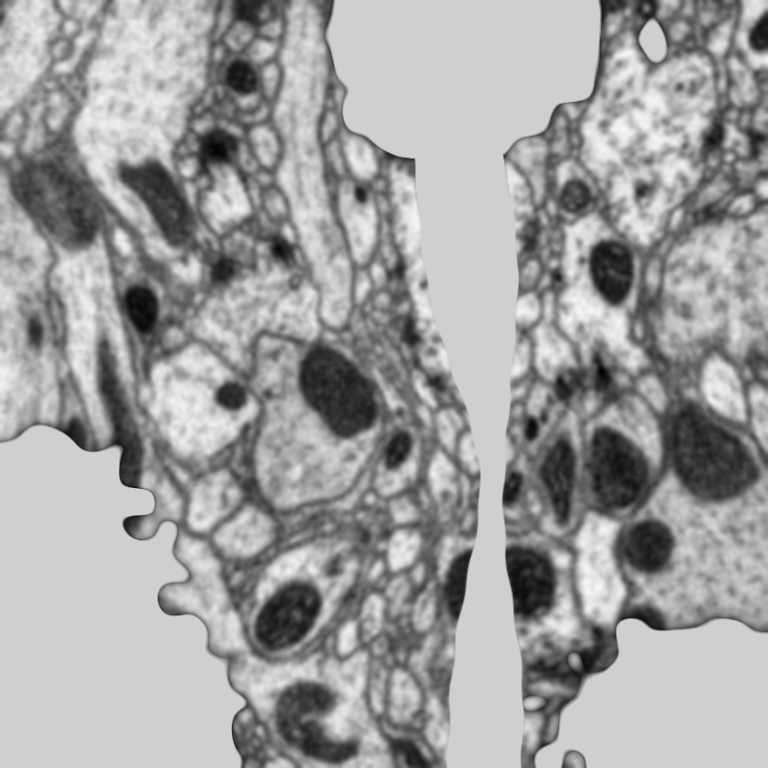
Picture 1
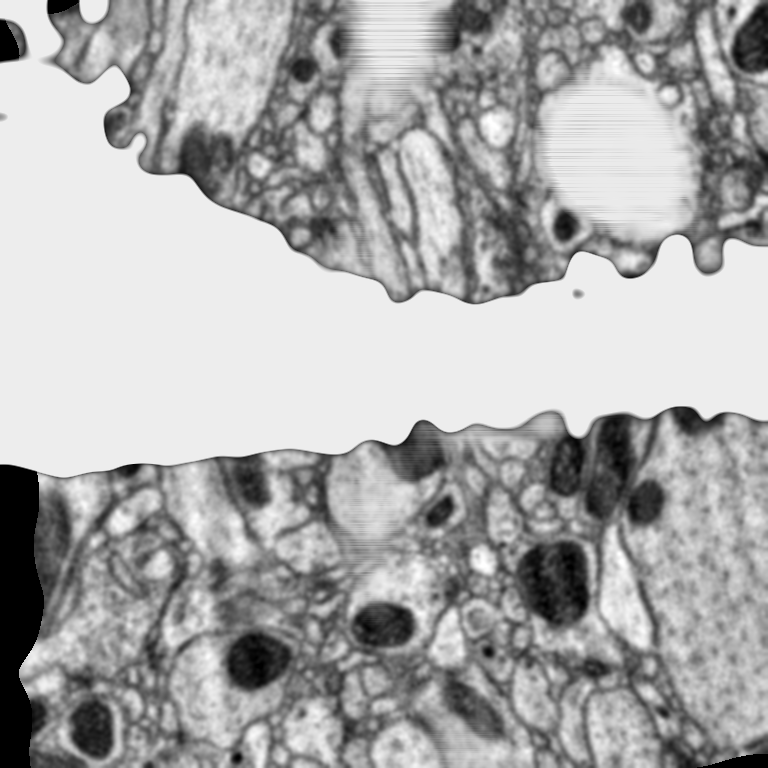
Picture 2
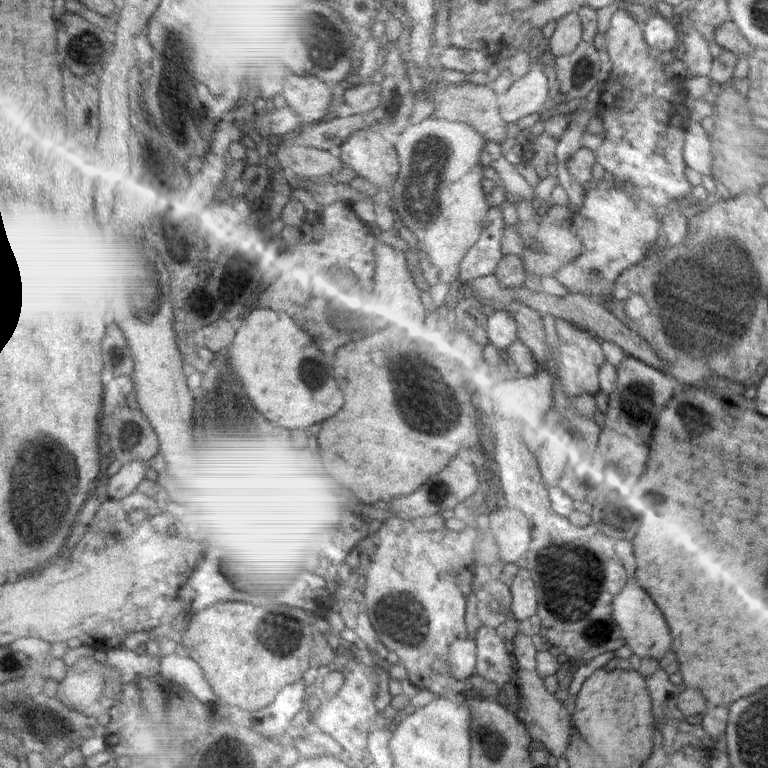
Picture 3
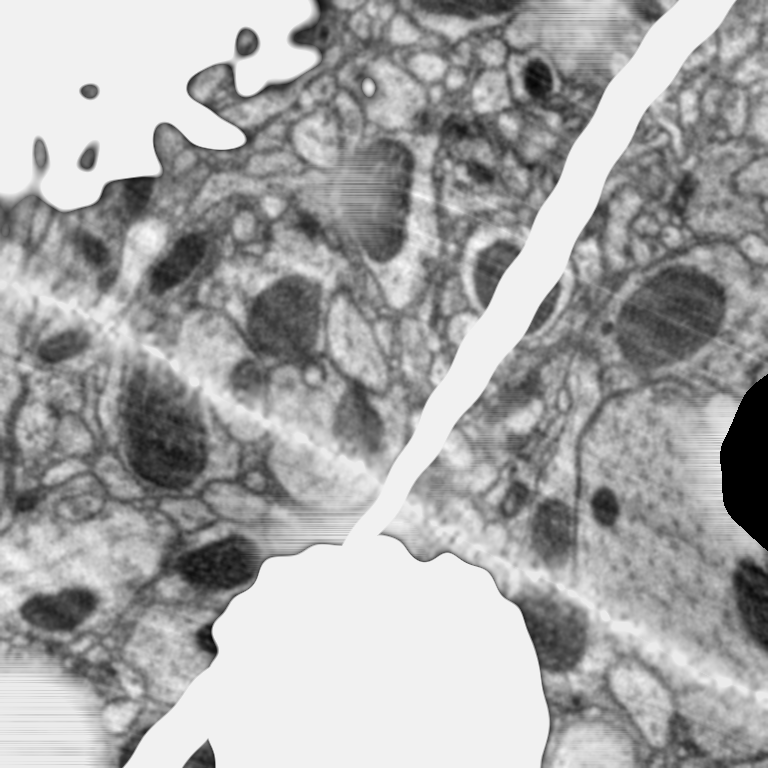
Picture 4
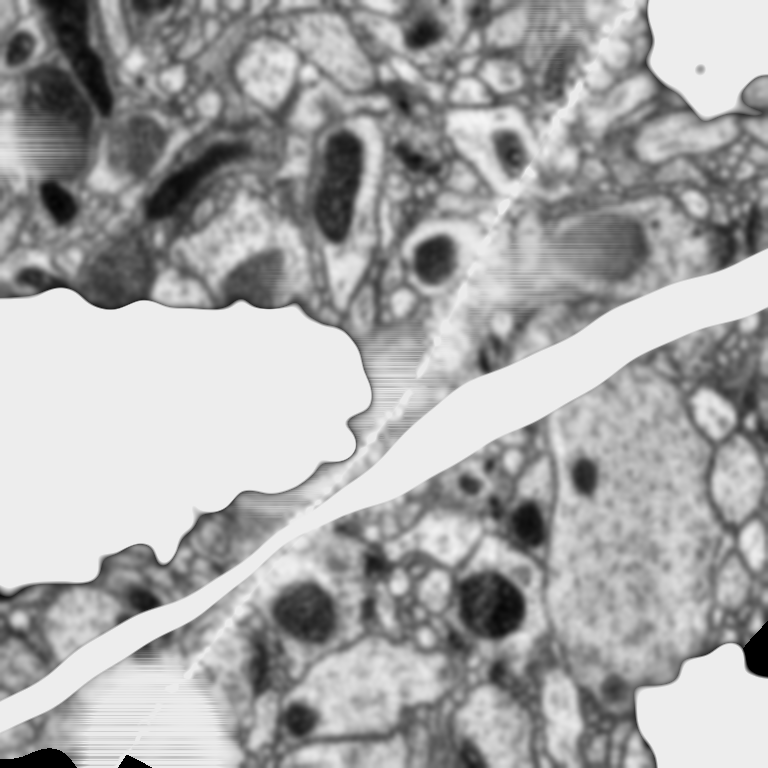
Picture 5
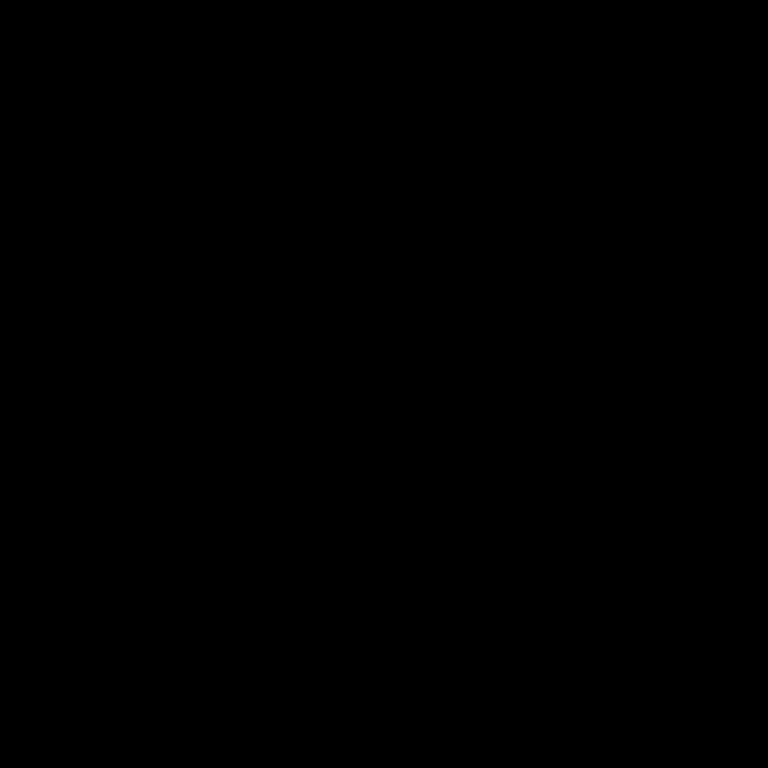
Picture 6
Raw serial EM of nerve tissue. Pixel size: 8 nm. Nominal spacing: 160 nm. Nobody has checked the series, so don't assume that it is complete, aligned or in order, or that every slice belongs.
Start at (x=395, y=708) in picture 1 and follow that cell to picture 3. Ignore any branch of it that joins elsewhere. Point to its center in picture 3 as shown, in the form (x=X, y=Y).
(x=549, y=723)

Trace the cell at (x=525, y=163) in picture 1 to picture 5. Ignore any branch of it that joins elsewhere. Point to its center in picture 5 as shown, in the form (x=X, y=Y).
(x=326, y=40)

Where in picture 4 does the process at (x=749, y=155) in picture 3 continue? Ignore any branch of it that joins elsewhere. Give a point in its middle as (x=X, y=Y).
(x=710, y=206)

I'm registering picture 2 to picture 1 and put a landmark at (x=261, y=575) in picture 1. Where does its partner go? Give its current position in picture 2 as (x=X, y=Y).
(x=340, y=586)

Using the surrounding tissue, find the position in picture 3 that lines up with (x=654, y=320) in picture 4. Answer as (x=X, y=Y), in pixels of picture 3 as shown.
(x=700, y=289)

